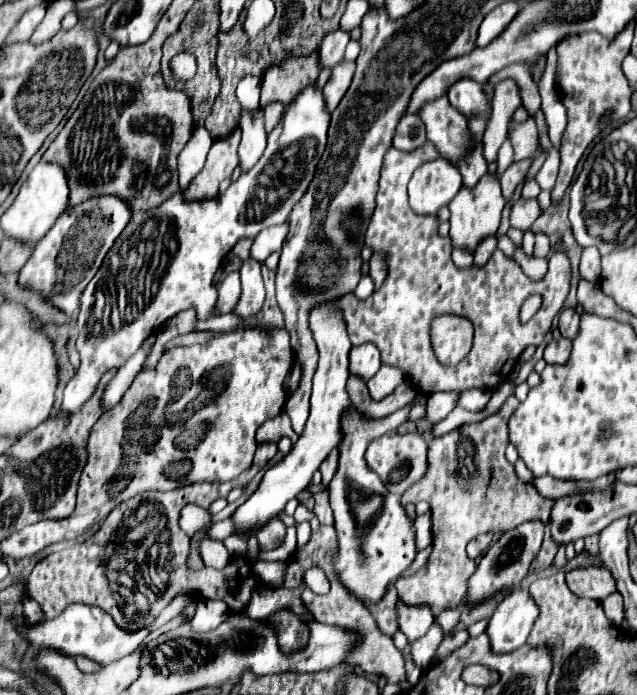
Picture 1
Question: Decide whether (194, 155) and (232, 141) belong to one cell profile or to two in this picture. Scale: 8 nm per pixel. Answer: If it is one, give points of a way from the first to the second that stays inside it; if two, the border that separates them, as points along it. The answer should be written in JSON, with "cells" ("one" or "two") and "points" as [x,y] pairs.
{"cells":"two","points":[[182,192],[189,186],[190,180],[195,178],[203,169],[214,140]]}

